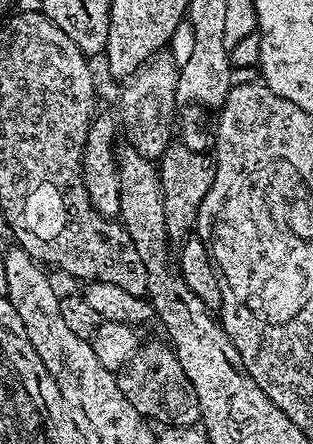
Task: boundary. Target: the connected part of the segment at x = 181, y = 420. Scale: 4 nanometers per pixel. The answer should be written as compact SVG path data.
M164 343L164 345L144 344L142 347L140 347L139 350L137 350L135 352L131 362L128 363L124 369L119 370L119 372L117 374L117 380L119 382L119 386L121 387L121 391L129 399L129 403L133 403L133 407L137 407L137 411L139 413L142 413L144 415L150 415L150 413L152 413L152 415L155 417L167 417L171 413L171 420L169 420L169 421L172 426L191 427L196 424L197 421L195 421L195 420L197 420L199 416L201 416L201 415L202 415L202 417L204 416L205 405L204 405L203 401L202 401L202 403L199 402L199 389L197 386L194 385L193 382L191 382L192 374L189 372L189 369L188 369L189 374L187 374L187 369L185 366L182 365L181 362L179 362L178 356L180 357L180 354L178 352L176 352L176 350L174 348L172 348L172 346L170 344L167 344L167 343Z

